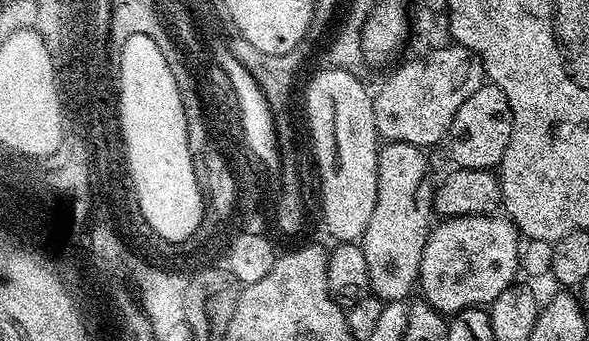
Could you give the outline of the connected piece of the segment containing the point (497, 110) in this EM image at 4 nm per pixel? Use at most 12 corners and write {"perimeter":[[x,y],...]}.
{"perimeter":[[483,84],[447,146],[462,169],[496,170],[511,143],[507,95]]}

